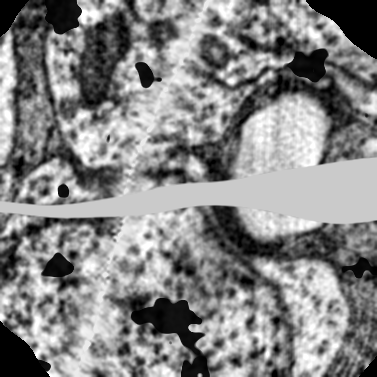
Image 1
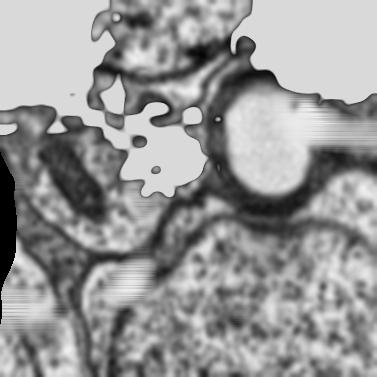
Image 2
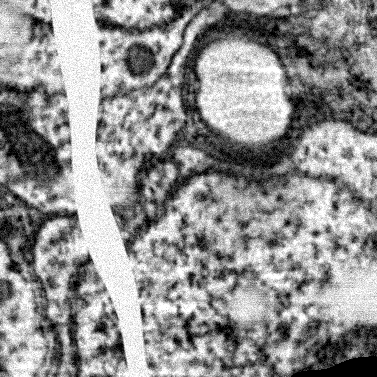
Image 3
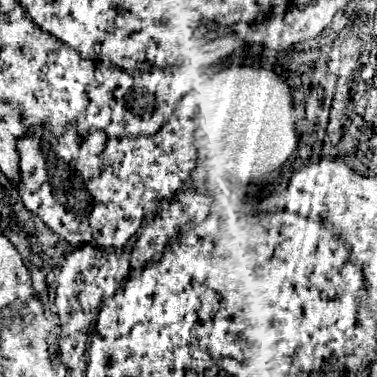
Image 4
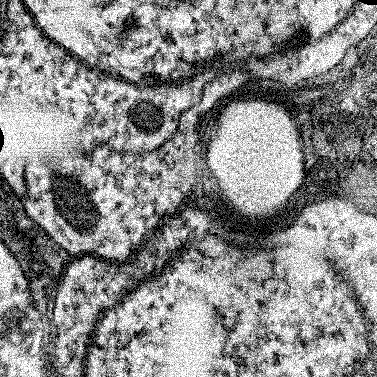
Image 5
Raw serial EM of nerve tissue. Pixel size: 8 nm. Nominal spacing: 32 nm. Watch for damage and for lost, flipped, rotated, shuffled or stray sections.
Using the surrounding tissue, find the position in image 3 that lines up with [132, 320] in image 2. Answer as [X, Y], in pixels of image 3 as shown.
[87, 276]

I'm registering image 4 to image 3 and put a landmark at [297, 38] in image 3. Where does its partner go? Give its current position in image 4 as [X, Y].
[312, 73]

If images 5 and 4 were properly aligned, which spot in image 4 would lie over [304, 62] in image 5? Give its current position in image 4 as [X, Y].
[292, 27]

